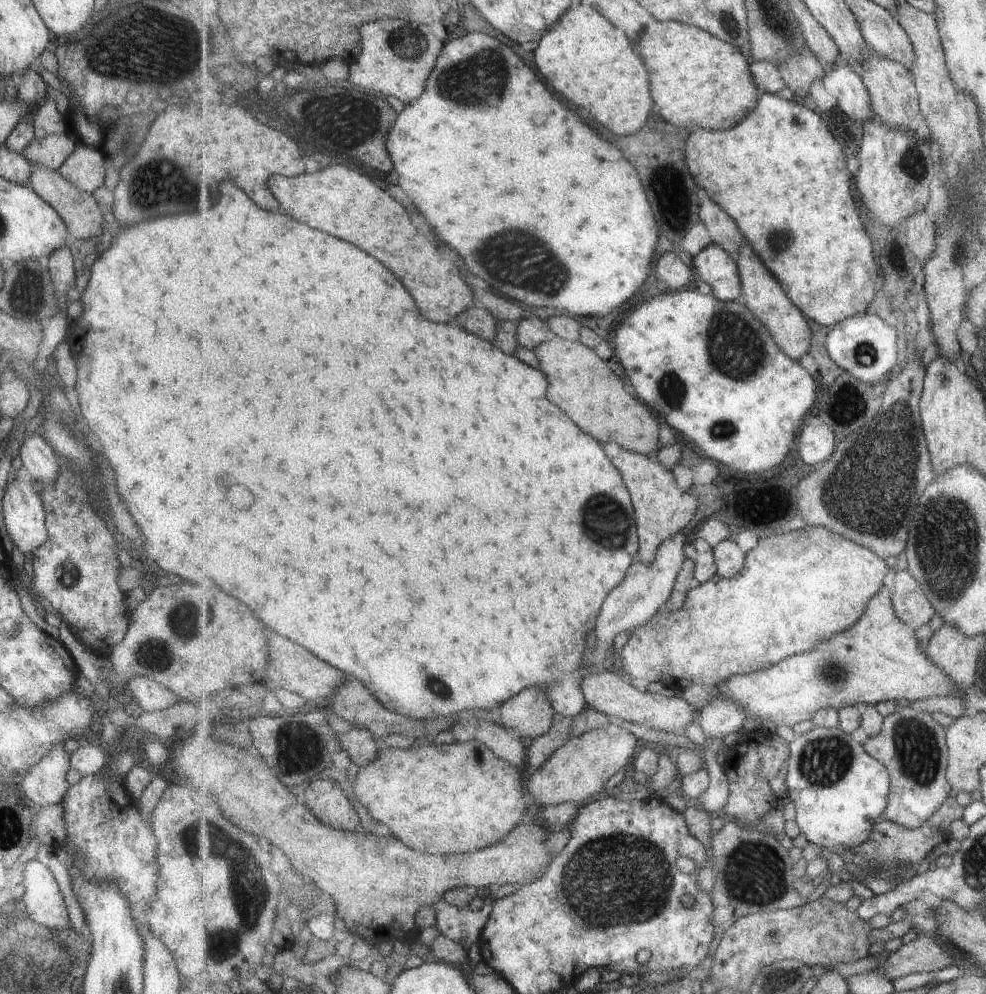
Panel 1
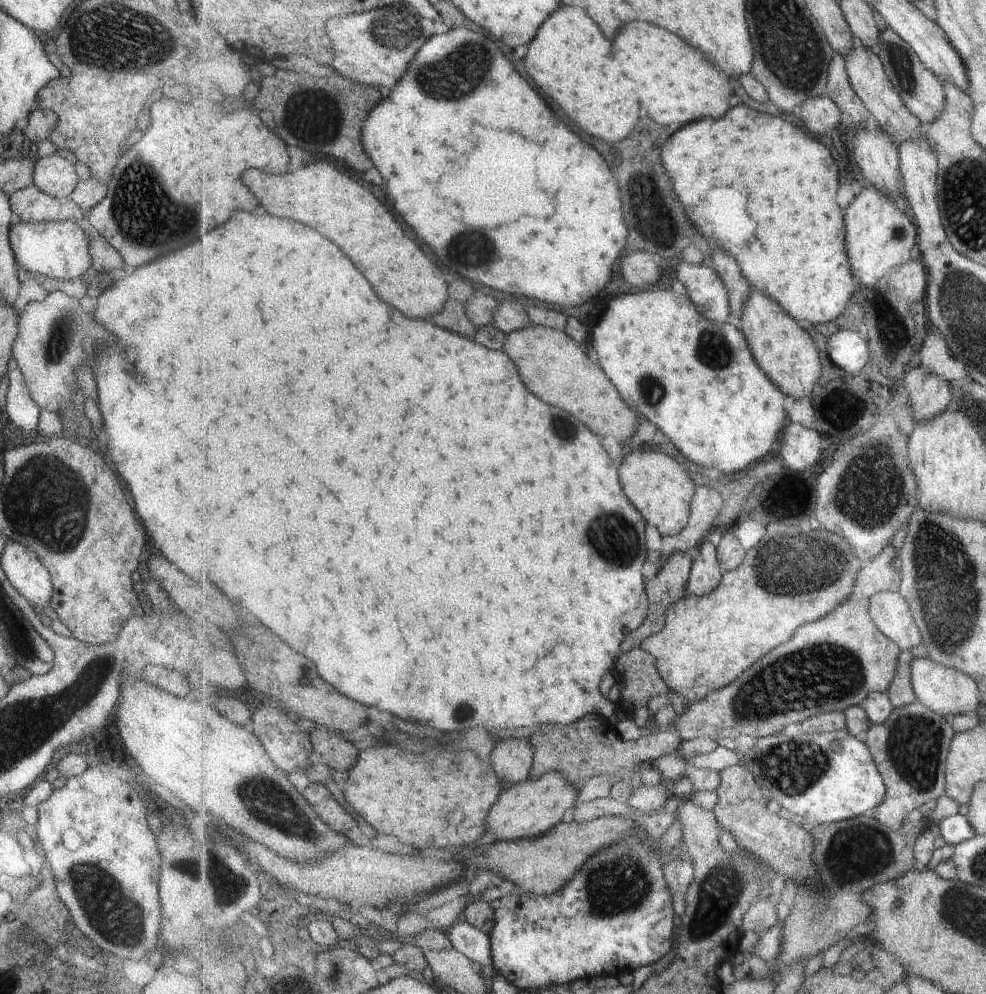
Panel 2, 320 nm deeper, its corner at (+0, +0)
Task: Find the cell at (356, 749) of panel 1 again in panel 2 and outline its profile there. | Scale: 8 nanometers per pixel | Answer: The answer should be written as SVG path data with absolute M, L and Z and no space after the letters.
M316 726L310 732L310 739L314 751L322 756L329 768L350 771L357 764L361 750L337 729Z

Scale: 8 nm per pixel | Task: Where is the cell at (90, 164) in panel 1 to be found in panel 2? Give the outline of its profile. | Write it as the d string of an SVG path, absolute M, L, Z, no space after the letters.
M57 154L37 157L34 162L32 184L49 196L68 198L78 180L73 164Z

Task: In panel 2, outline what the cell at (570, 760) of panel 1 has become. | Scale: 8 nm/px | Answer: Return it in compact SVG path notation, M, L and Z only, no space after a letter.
M551 771L540 779L529 779L514 785L506 785L500 794L499 800L492 806L488 814L489 830L495 834L496 841L512 841L524 838L536 837L549 832L565 816L565 809L575 807L579 798L581 783L574 785L569 774L563 771Z

